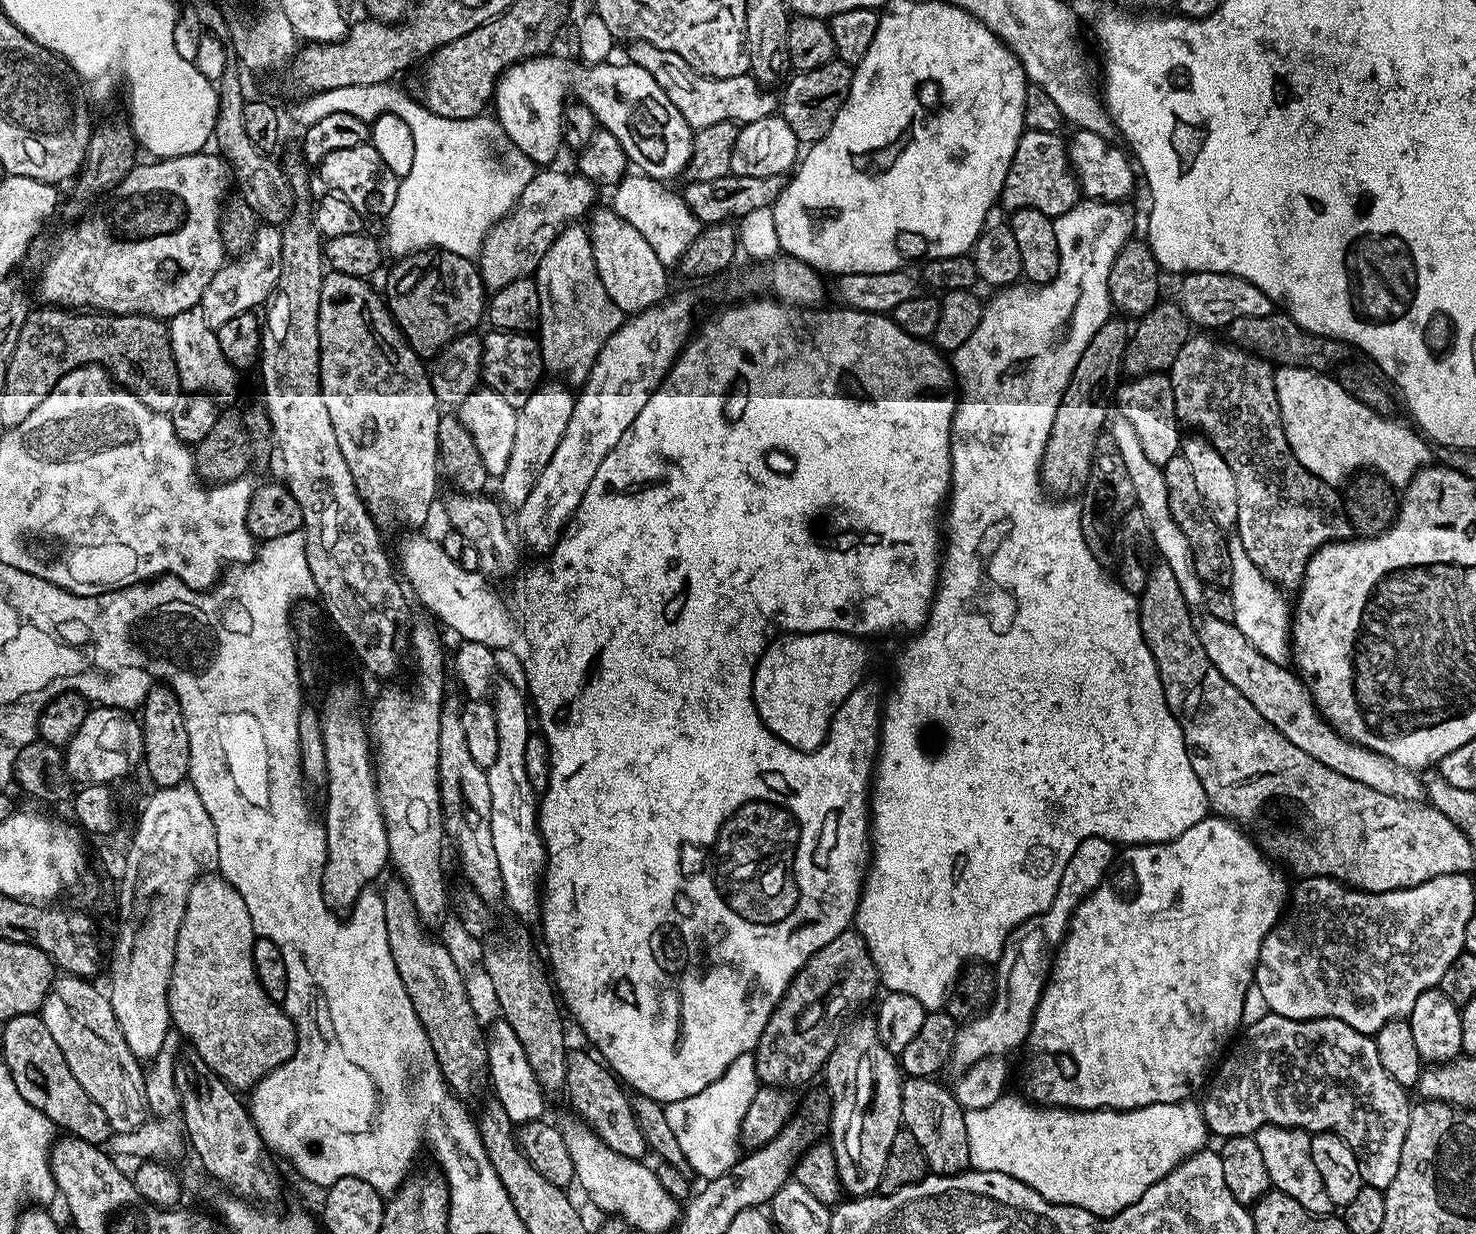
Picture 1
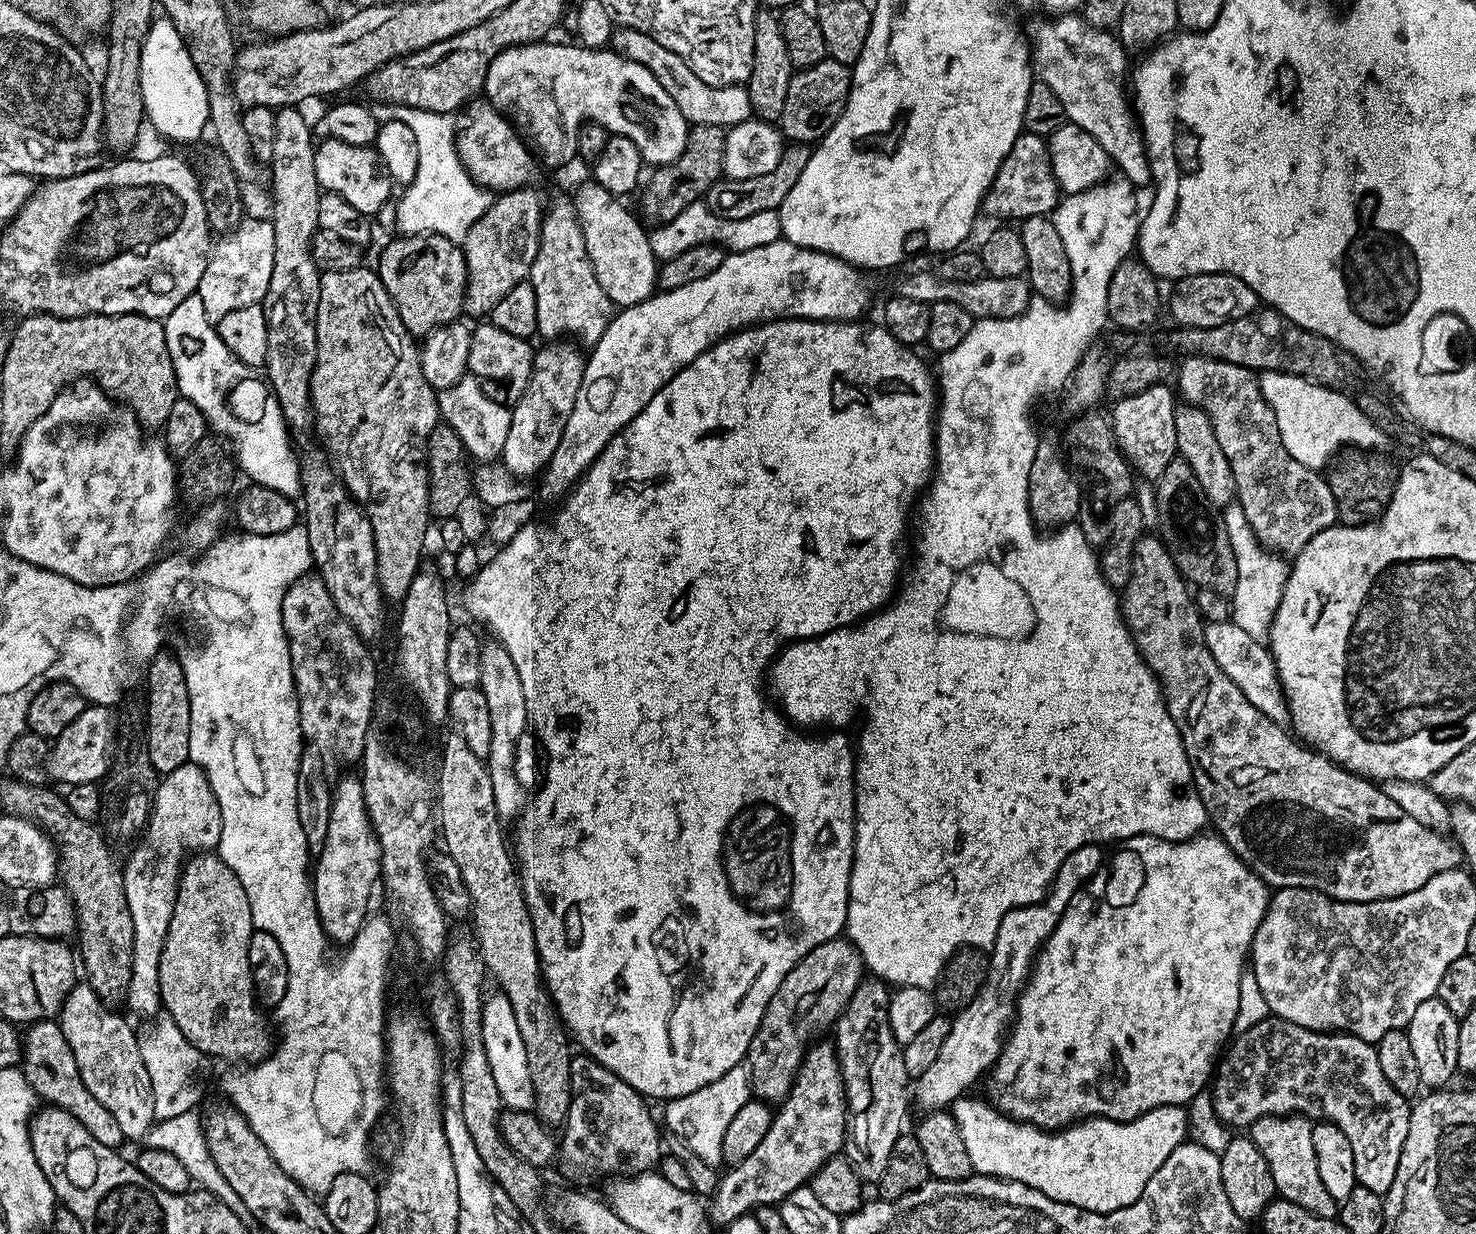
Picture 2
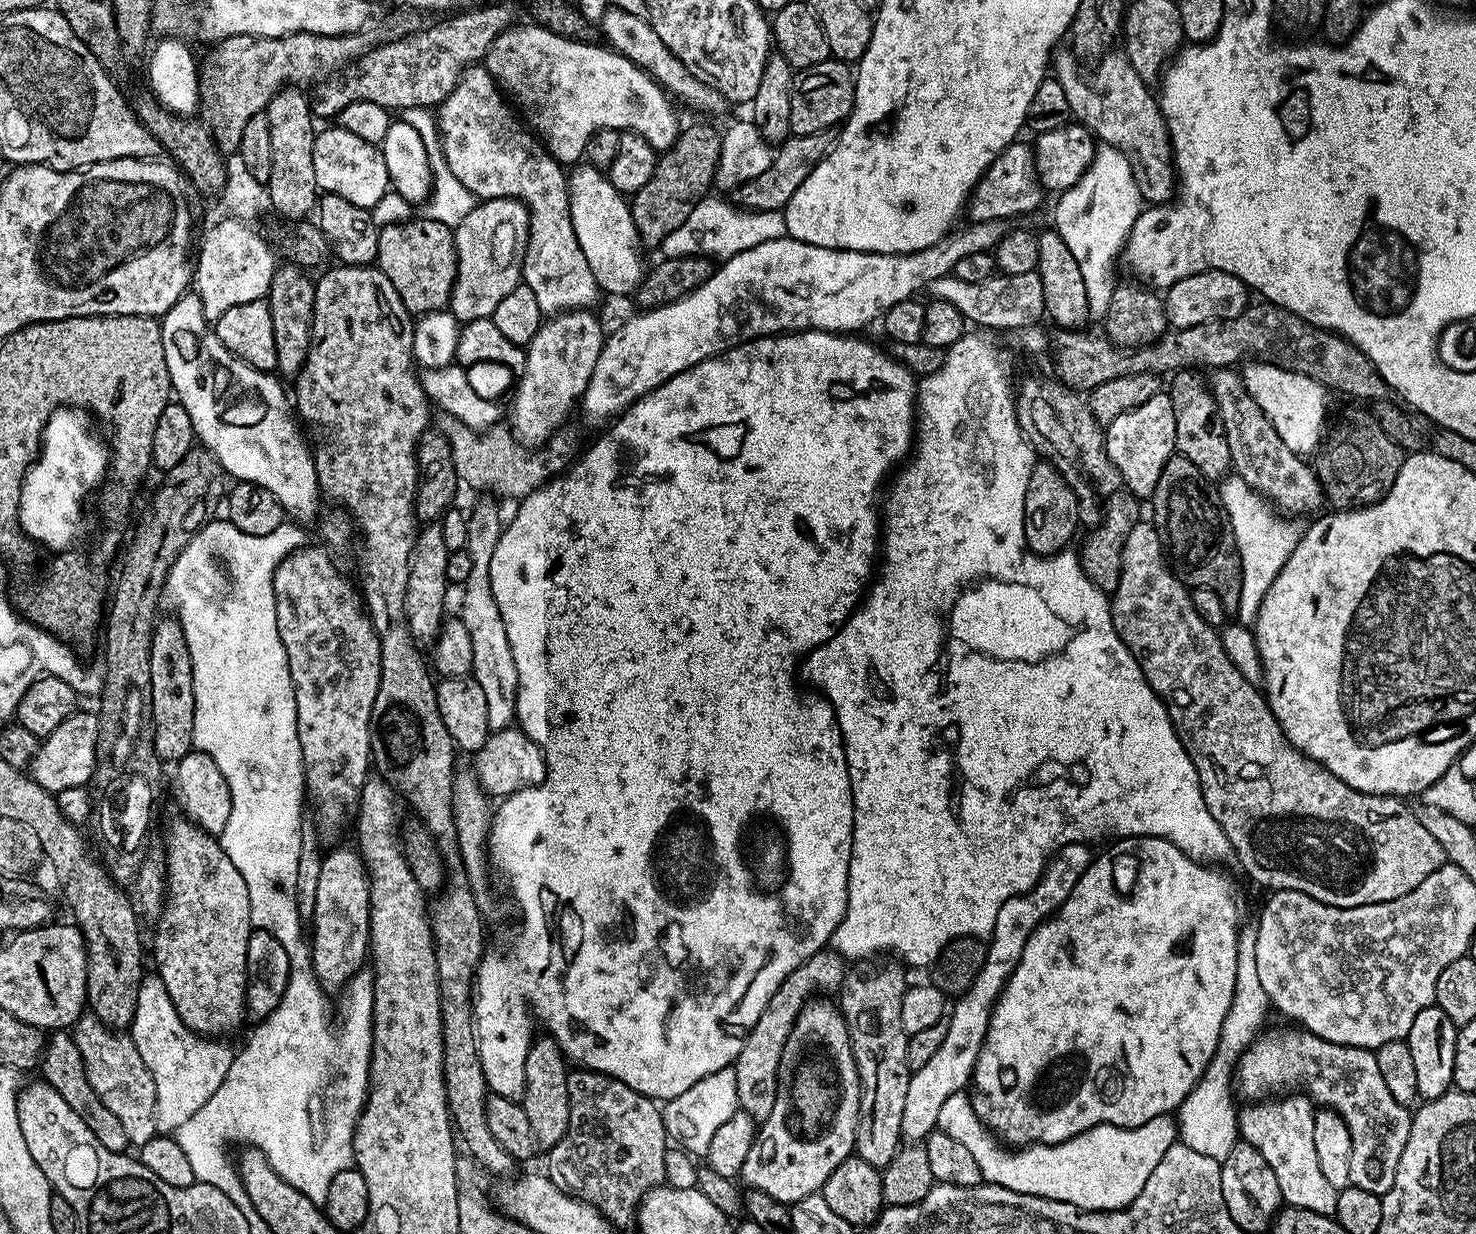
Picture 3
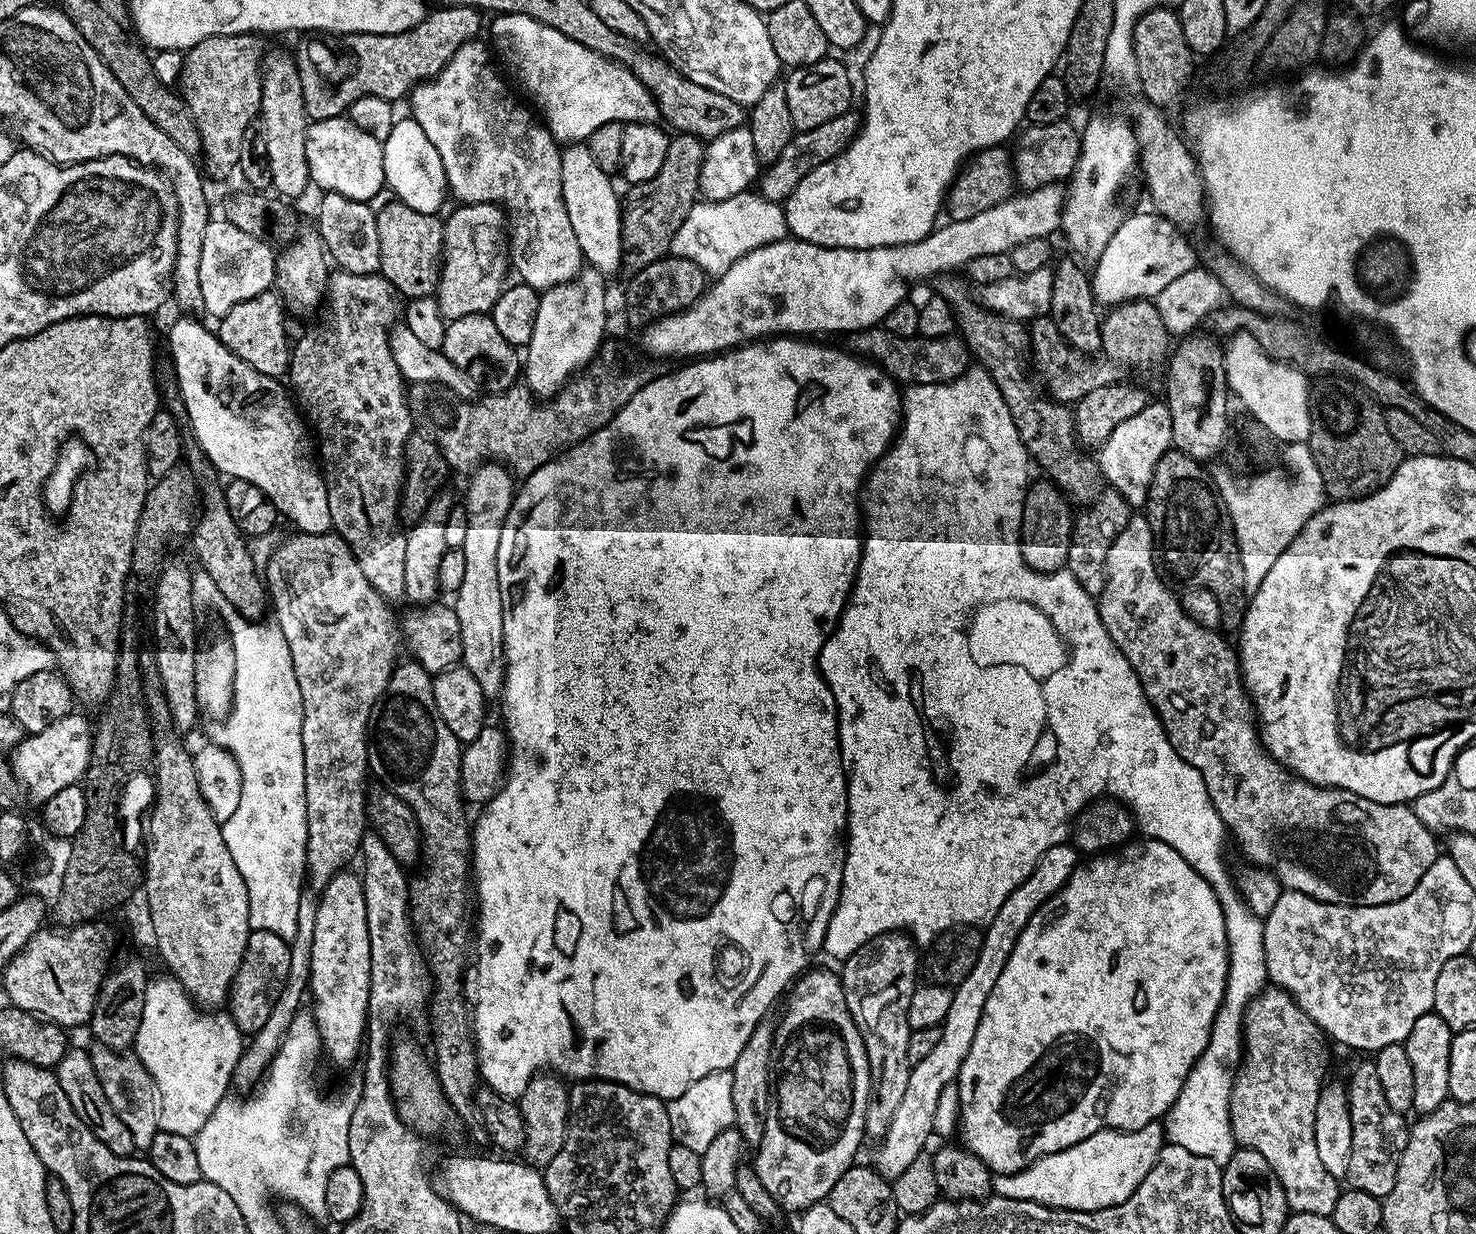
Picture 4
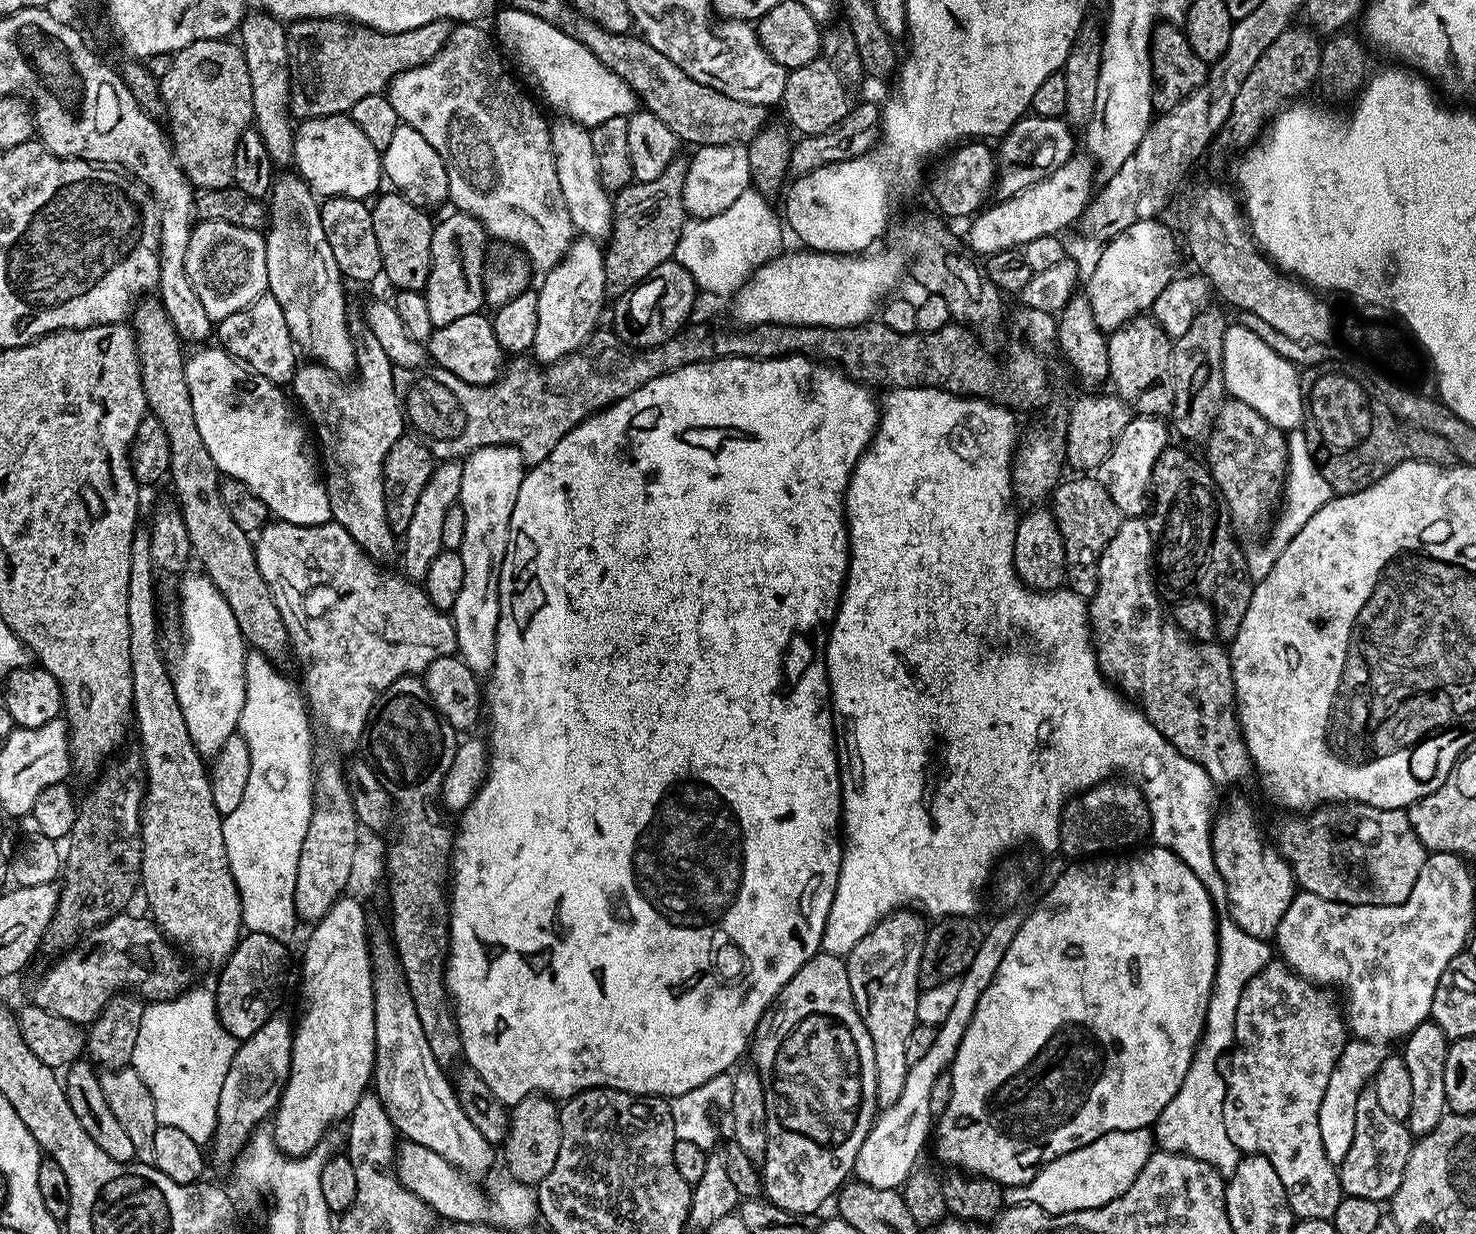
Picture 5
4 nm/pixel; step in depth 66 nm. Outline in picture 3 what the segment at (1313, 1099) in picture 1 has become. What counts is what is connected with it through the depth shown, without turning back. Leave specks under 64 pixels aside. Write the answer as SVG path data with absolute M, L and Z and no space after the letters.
M1297 1027L1276 1028L1273 1032L1261 1031L1251 1046L1241 1054L1236 1063L1234 1088L1239 1099L1244 1102L1259 1102L1281 1094L1292 1094L1297 1091L1300 1080L1304 1083L1303 1091L1316 1106L1333 1108L1346 1122L1352 1139L1350 1150L1350 1185L1358 1190L1370 1190L1370 1194L1384 1197L1394 1186L1394 1174L1398 1174L1398 1158L1402 1158L1402 1150L1406 1150L1406 1138L1410 1134L1412 1117L1409 1109L1402 1107L1393 1096L1382 1073L1378 1070L1375 1051L1354 1046L1338 1045L1323 1040L1312 1032L1299 1030Z

